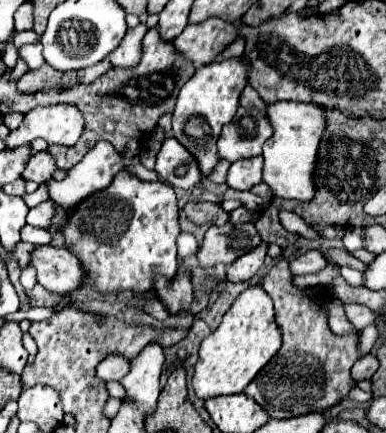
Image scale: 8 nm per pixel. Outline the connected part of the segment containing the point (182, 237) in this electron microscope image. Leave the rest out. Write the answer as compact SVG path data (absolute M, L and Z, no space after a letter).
M181 232L179 234L179 242L177 242L177 248L179 248L179 258L189 258L193 256L197 250L199 250L199 244L195 240L193 234L187 234L187 232Z

